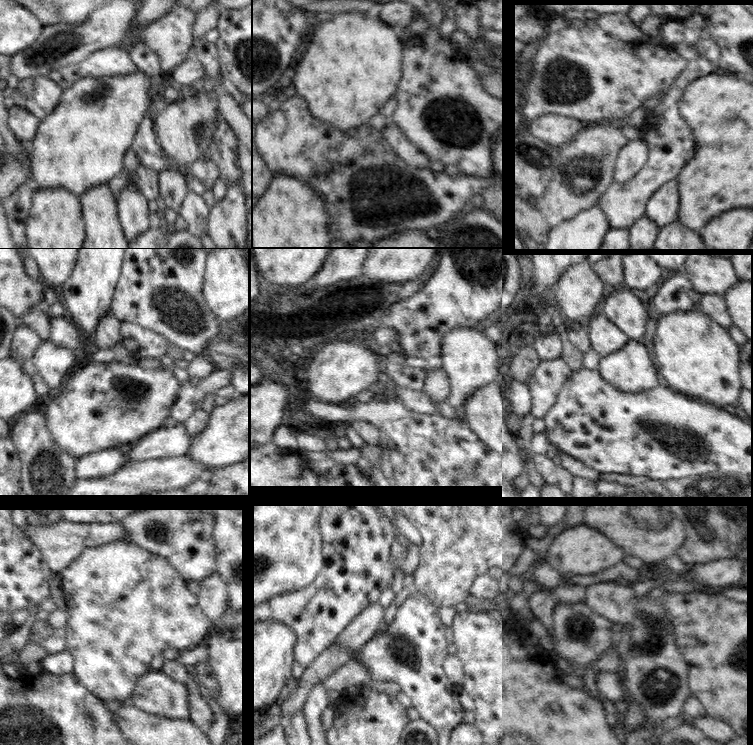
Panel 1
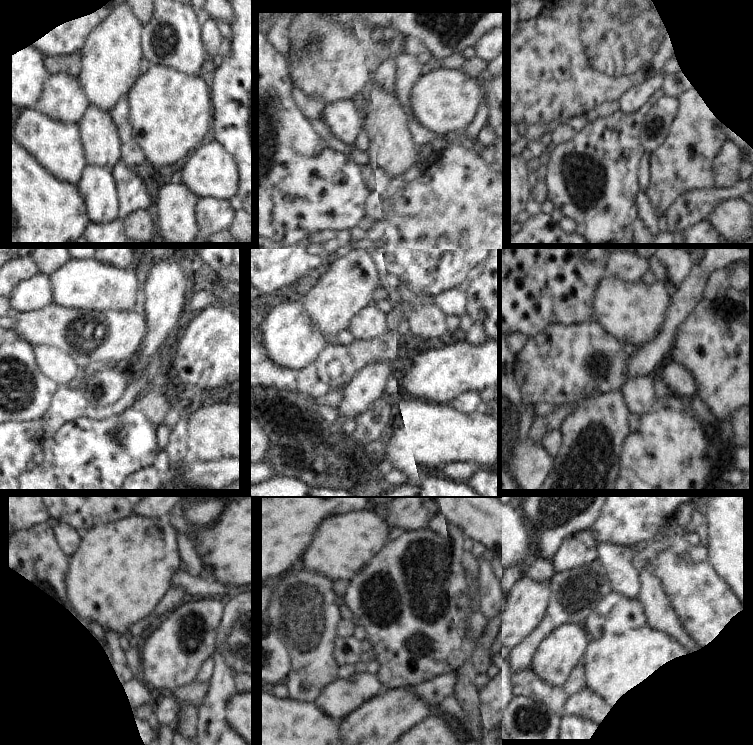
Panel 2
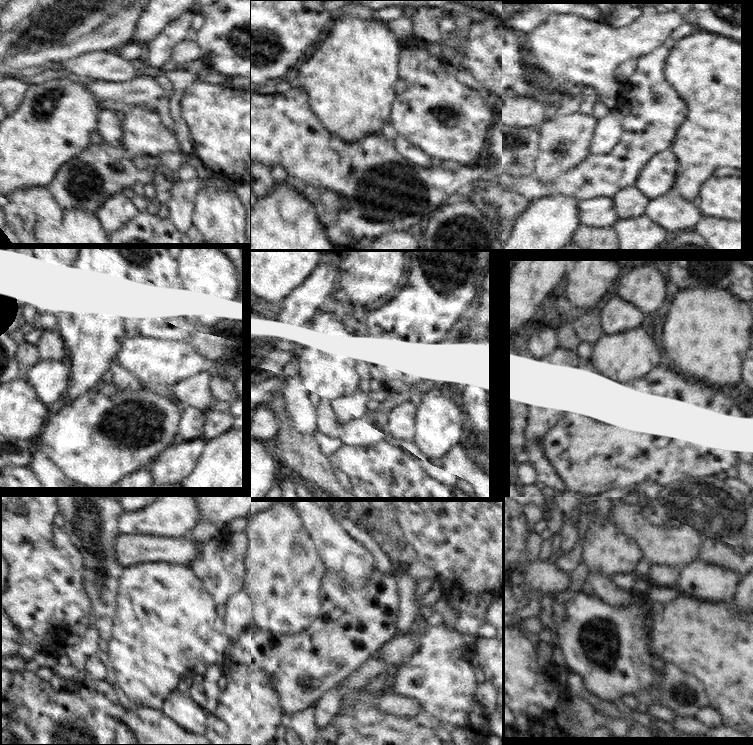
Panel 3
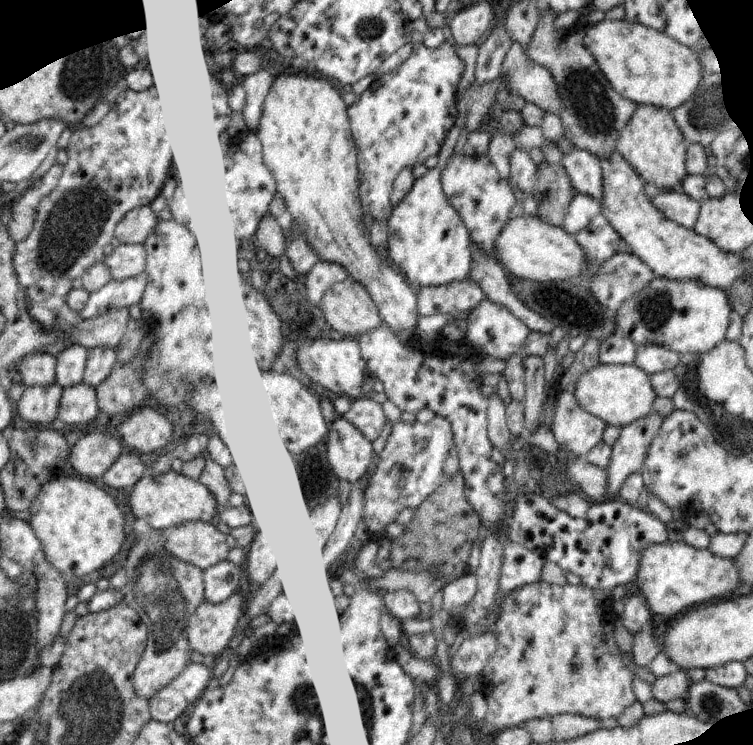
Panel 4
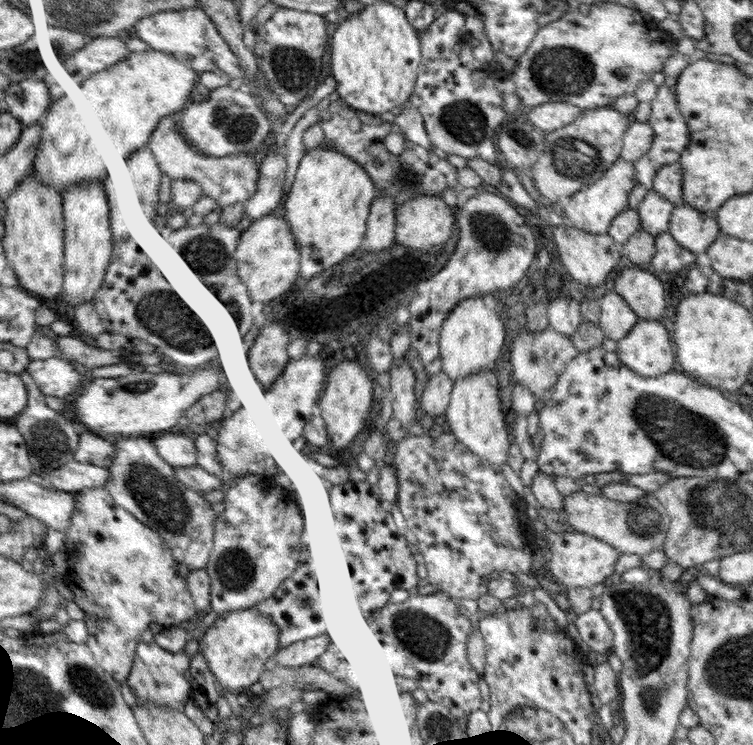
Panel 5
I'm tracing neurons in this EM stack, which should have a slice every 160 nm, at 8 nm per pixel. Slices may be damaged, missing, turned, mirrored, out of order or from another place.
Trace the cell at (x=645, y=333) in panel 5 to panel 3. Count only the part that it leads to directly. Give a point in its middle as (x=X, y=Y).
(x=625, y=357)

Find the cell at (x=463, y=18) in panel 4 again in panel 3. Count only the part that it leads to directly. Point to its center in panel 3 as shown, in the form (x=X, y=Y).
(x=103, y=66)

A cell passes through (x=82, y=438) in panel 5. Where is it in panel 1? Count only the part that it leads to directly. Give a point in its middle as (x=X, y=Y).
(x=106, y=463)

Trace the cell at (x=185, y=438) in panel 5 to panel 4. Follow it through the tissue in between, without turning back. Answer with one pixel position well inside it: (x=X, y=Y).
(x=615, y=350)

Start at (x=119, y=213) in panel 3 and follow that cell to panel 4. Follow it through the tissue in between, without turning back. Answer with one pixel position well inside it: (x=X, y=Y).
(x=583, y=170)

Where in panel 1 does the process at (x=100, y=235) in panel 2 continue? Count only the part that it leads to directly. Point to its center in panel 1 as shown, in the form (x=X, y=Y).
(x=643, y=234)

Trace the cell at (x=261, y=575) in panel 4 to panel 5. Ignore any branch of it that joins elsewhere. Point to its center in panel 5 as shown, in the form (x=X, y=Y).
(x=473, y=408)

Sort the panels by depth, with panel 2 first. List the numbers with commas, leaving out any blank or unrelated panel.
2, 5, 1, 3, 4

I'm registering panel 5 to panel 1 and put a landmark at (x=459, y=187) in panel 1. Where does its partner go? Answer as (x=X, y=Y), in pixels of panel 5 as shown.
(x=468, y=175)

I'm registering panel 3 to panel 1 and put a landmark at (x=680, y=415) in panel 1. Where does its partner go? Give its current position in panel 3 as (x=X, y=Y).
(x=679, y=386)

